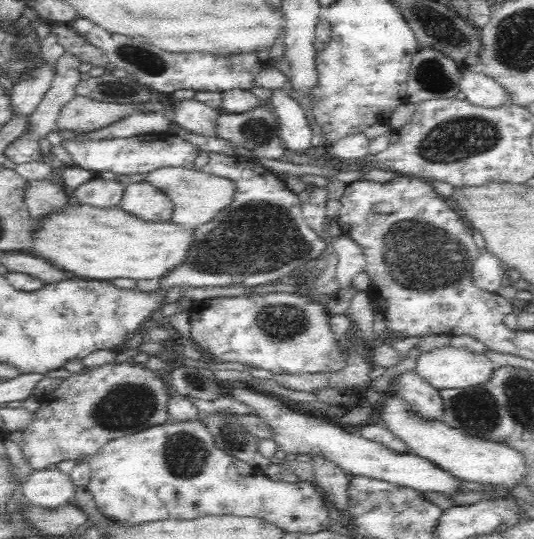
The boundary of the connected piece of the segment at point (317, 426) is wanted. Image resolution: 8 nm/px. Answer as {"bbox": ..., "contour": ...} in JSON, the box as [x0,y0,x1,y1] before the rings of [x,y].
{"bbox":[226,387,465,499],"contour":[[[233,387],[233,389],[229,389],[226,396],[249,406],[251,408],[249,414],[256,415],[259,420],[263,420],[263,423],[269,426],[270,438],[276,443],[277,449],[285,451],[285,453],[295,453],[299,458],[319,457],[331,461],[345,474],[379,479],[421,493],[429,491],[442,493],[450,499],[465,493],[462,489],[463,480],[455,478],[451,473],[440,469],[431,461],[422,459],[415,454],[391,451],[391,448],[385,447],[382,443],[365,439],[358,431],[341,429],[337,424],[287,409],[283,403],[285,399],[279,401],[277,397],[271,397],[263,391],[255,391],[255,389],[247,389],[247,387]]]}

